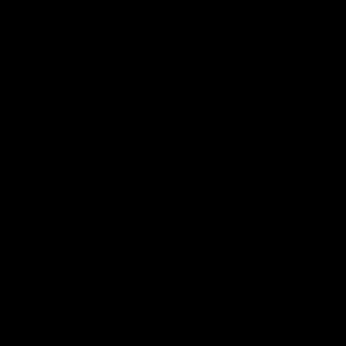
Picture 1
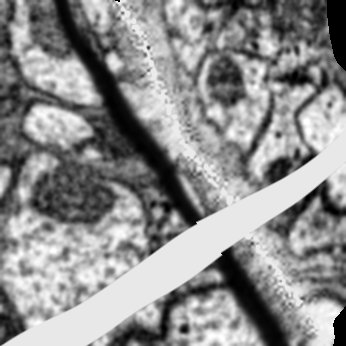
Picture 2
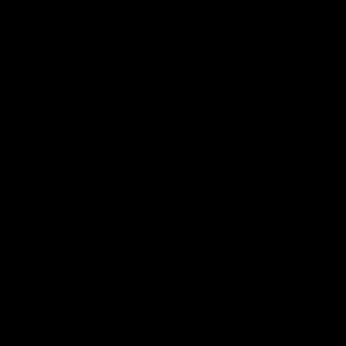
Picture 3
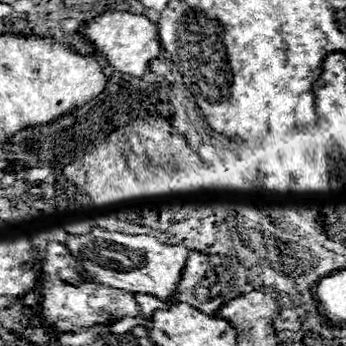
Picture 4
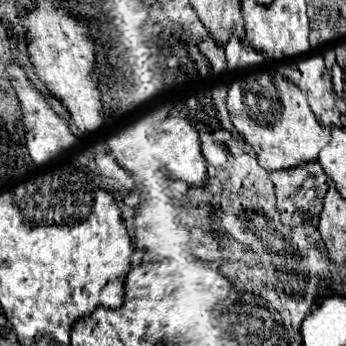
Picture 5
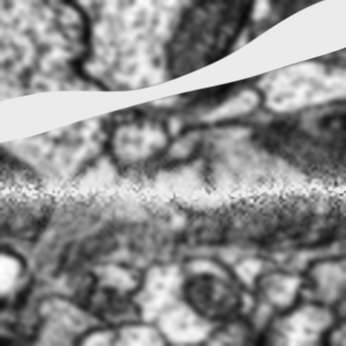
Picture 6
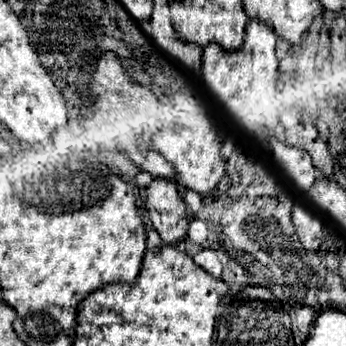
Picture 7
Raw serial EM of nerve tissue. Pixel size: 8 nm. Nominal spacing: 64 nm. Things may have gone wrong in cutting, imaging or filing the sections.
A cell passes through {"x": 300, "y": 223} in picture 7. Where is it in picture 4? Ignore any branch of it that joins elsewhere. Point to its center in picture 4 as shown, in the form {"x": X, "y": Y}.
{"x": 206, "y": 281}

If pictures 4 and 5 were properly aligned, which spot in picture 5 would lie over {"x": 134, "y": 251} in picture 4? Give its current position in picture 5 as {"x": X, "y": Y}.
{"x": 251, "y": 105}

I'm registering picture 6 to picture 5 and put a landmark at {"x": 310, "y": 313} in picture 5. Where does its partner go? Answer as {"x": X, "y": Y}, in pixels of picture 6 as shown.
{"x": 20, "y": 267}

